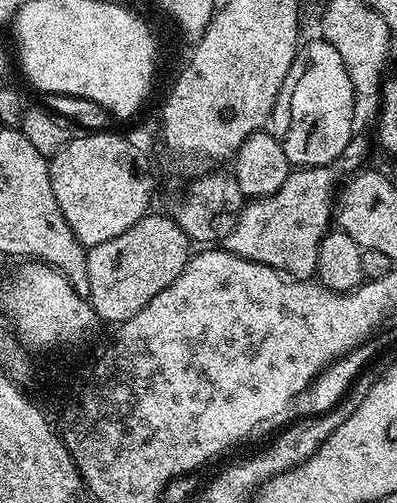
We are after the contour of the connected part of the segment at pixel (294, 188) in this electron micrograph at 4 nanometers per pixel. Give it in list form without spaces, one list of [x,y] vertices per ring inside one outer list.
[[[361,137],[351,139],[344,153],[336,162],[328,167],[300,167],[291,170],[288,181],[276,189],[276,193],[265,195],[262,199],[250,199],[238,212],[229,232],[227,232],[224,247],[233,255],[244,257],[248,261],[256,261],[260,265],[268,265],[272,269],[289,275],[292,279],[310,279],[318,270],[318,254],[320,241],[331,230],[332,216],[336,206],[336,192],[347,177],[363,166],[370,147]]]

